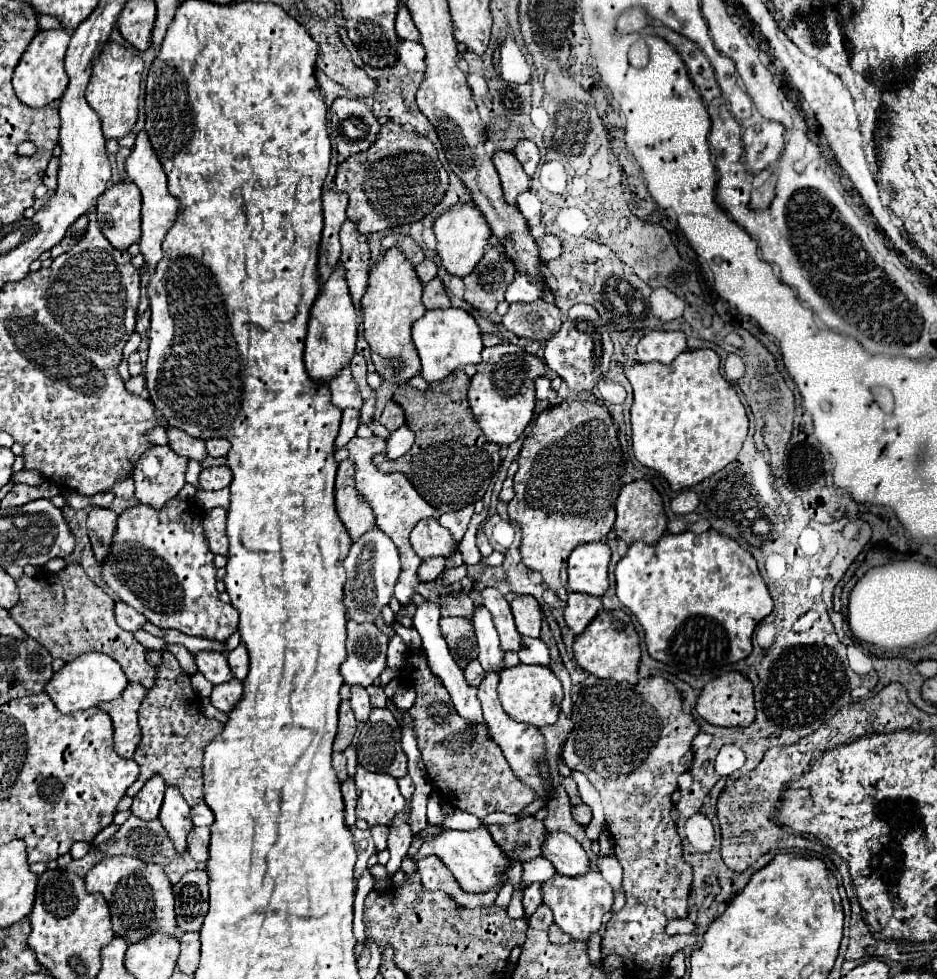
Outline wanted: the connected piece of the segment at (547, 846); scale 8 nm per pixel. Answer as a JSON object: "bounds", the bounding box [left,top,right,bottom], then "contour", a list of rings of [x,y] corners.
{"bounds":[542,831,590,877],"contour":[[[554,831],[546,833],[544,845],[542,845],[542,857],[548,859],[558,873],[578,877],[584,875],[590,867],[588,855],[582,849],[582,845],[568,833]]]}

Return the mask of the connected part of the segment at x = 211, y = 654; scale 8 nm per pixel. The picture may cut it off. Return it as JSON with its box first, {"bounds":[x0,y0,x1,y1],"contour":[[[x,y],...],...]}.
{"bounds":[194,651,232,685],"contour":[[[204,651],[204,653],[196,653],[194,655],[196,667],[198,671],[214,685],[230,681],[232,679],[232,671],[228,667],[226,655],[220,651]]]}

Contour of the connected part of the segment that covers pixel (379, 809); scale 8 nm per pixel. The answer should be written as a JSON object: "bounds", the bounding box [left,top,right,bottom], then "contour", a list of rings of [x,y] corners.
{"bounds":[356,767,406,827],"contour":[[[356,767],[356,791],[358,791],[358,819],[364,819],[370,827],[390,825],[394,815],[406,807],[406,799],[398,791],[398,781],[388,773],[370,773],[364,767]]]}

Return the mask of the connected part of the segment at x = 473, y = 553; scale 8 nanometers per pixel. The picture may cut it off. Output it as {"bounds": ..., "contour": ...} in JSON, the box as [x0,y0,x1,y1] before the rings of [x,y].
{"bounds":[458,507,488,565],"contour":[[[484,507],[480,513],[474,513],[474,517],[470,519],[470,527],[464,535],[464,539],[460,541],[458,545],[458,551],[462,553],[464,557],[464,565],[470,565],[470,561],[476,561],[476,559],[482,559],[478,547],[476,547],[476,531],[478,531],[478,525],[480,521],[484,521],[488,517],[488,507]]]}

